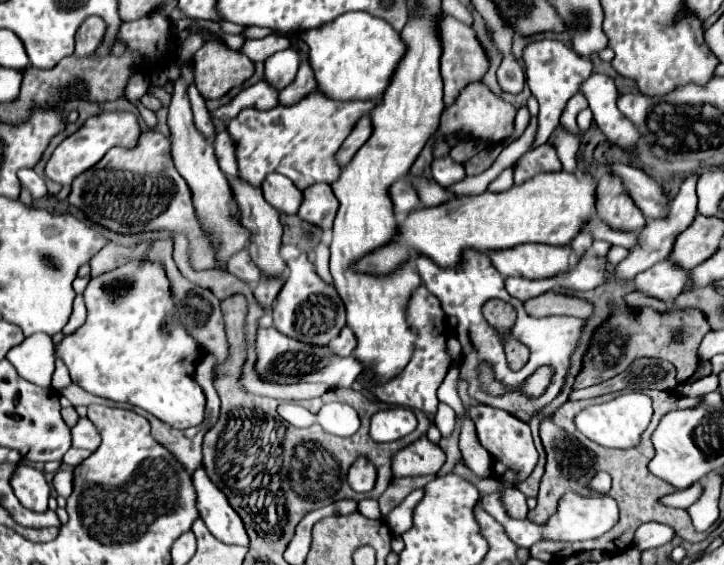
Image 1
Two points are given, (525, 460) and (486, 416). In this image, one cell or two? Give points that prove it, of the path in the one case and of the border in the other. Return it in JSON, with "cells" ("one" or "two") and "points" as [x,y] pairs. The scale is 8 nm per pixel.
{"cells":"one","points":[[524,460],[501,444]]}

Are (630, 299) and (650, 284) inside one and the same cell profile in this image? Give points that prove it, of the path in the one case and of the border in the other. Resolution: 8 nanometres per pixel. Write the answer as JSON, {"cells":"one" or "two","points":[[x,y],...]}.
{"cells":"two","points":[[636,291],[646,294],[647,296],[656,298],[657,300],[663,301],[664,303],[668,303],[670,307]]}

